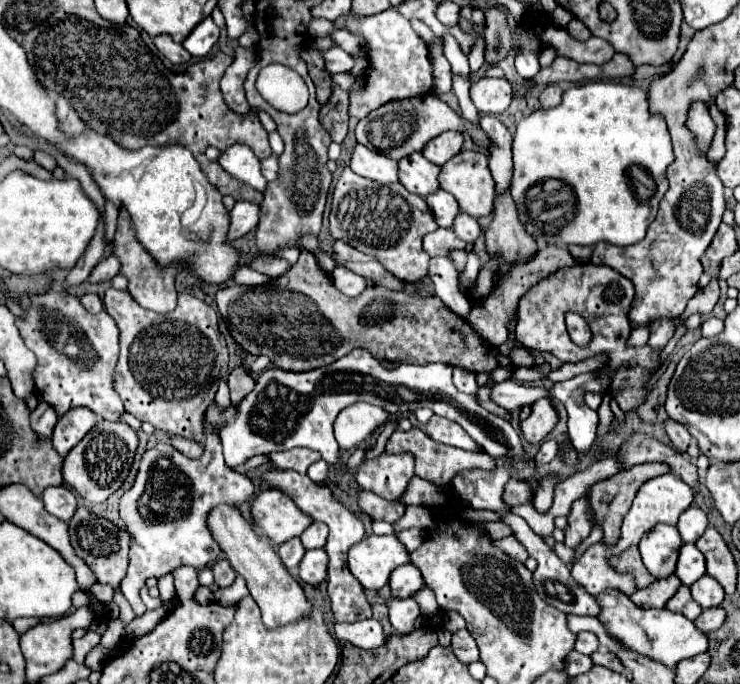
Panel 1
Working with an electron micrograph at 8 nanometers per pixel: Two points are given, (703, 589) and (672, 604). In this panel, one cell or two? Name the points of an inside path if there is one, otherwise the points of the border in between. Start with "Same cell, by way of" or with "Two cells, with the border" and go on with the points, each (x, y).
Two cells, with the border (690, 586), (693, 599), (702, 607), (702, 609)

